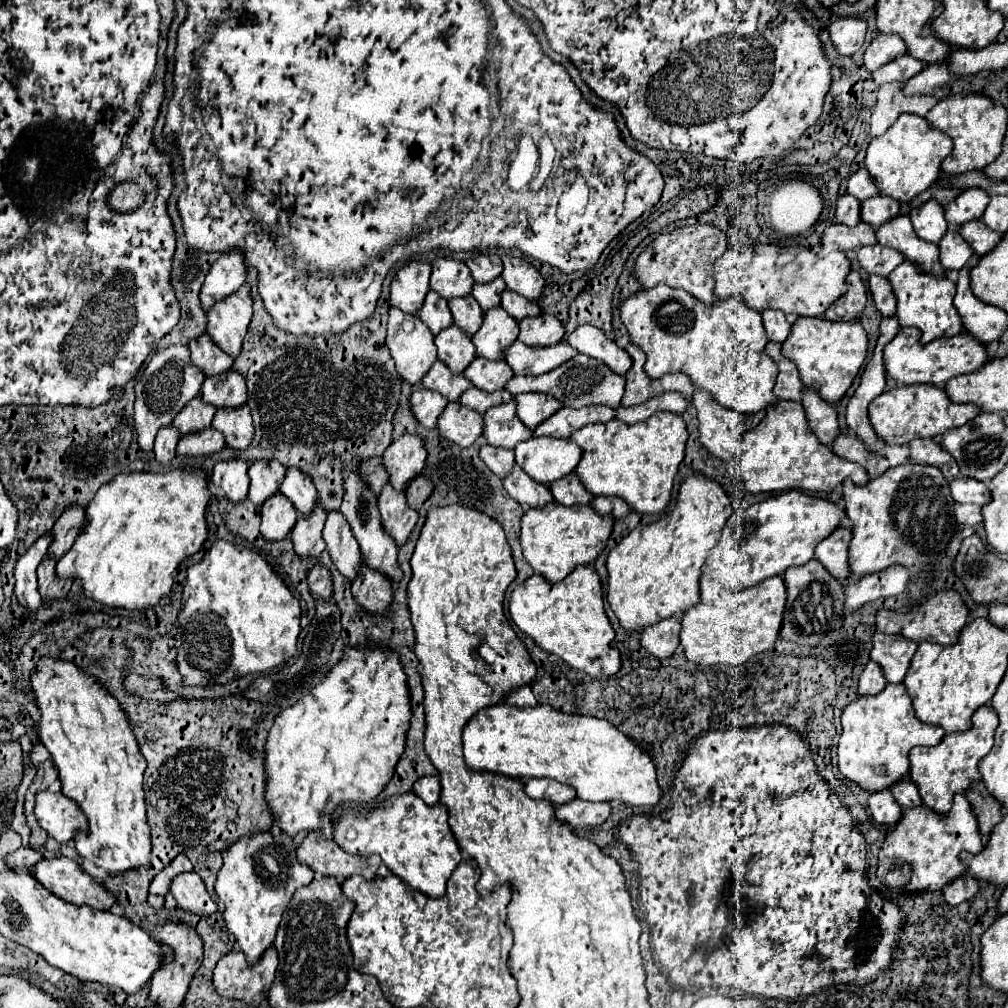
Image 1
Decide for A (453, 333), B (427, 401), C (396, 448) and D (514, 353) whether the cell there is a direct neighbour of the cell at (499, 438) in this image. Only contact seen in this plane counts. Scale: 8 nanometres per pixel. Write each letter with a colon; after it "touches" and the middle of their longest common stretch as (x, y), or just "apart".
A: apart
B: apart
C: apart
D: apart

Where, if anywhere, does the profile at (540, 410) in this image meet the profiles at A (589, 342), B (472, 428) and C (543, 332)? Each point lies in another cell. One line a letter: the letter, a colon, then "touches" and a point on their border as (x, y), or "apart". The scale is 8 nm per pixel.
A: apart
B: apart
C: apart

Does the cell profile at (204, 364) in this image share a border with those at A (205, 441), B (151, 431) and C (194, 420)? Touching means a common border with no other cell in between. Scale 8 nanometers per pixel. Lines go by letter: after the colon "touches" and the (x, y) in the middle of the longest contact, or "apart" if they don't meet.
A: apart
B: touches (194, 365)
C: apart

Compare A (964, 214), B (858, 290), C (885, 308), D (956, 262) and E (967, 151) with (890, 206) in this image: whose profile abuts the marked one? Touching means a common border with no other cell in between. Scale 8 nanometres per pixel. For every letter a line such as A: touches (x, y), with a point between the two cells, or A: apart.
A: apart
B: apart
C: apart
D: apart
E: apart

